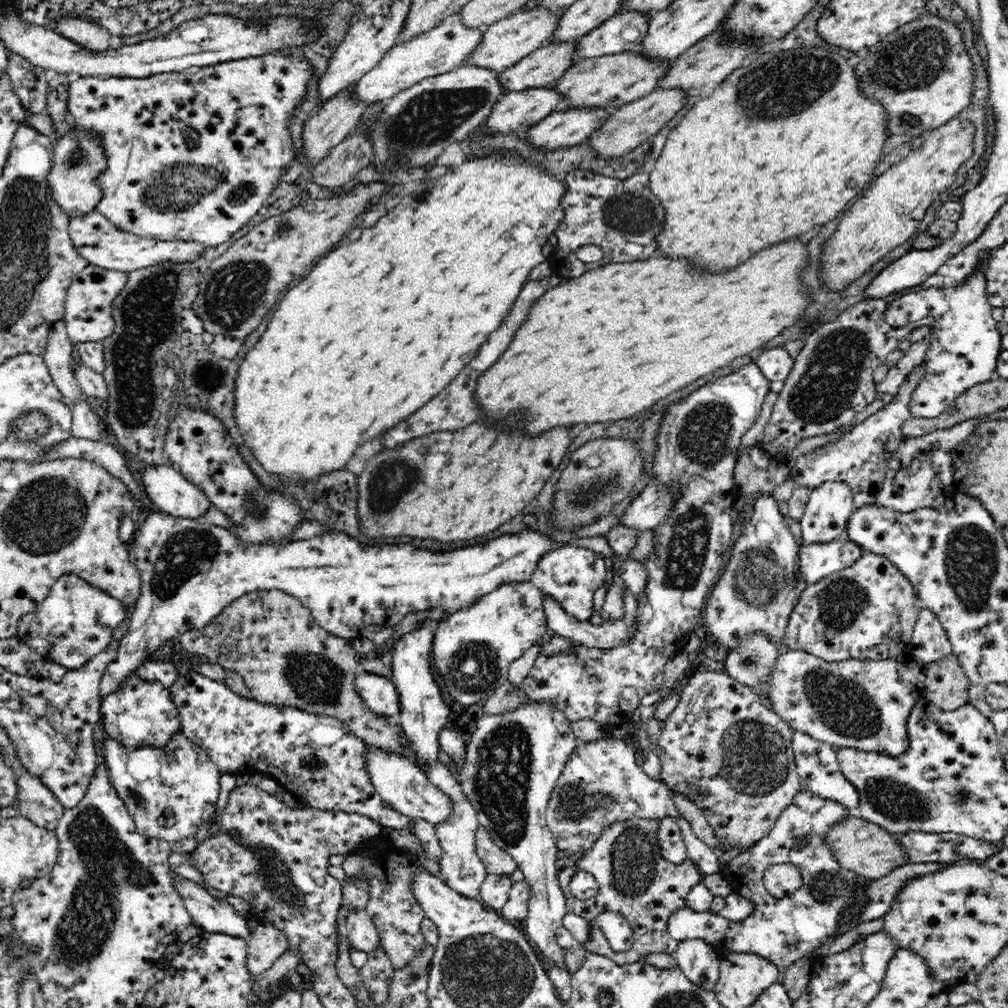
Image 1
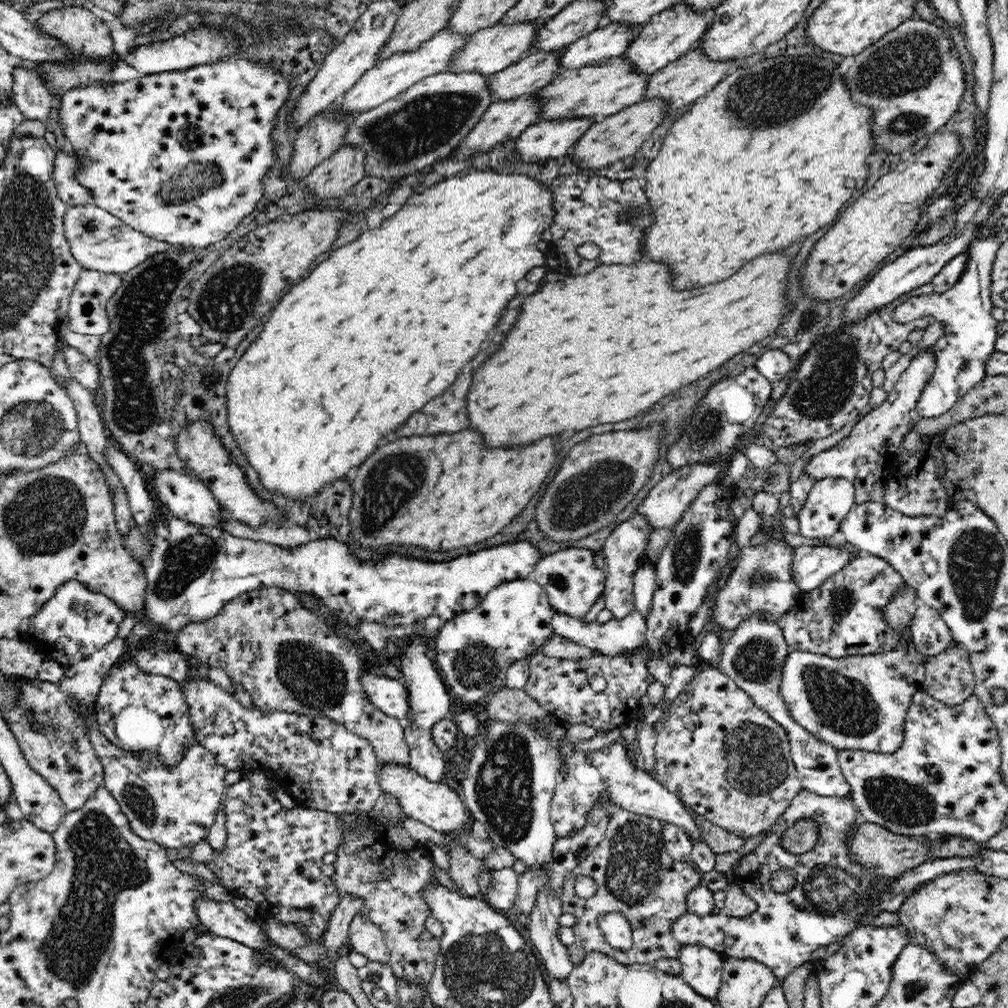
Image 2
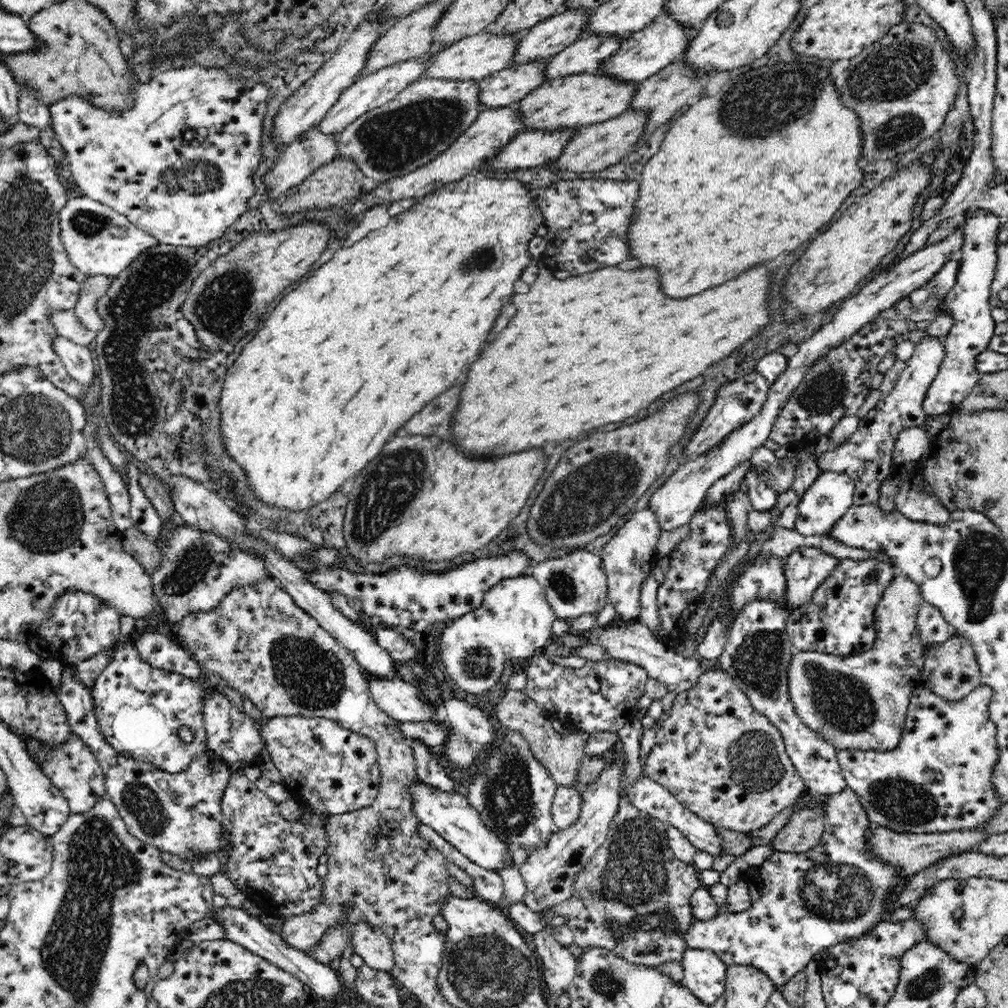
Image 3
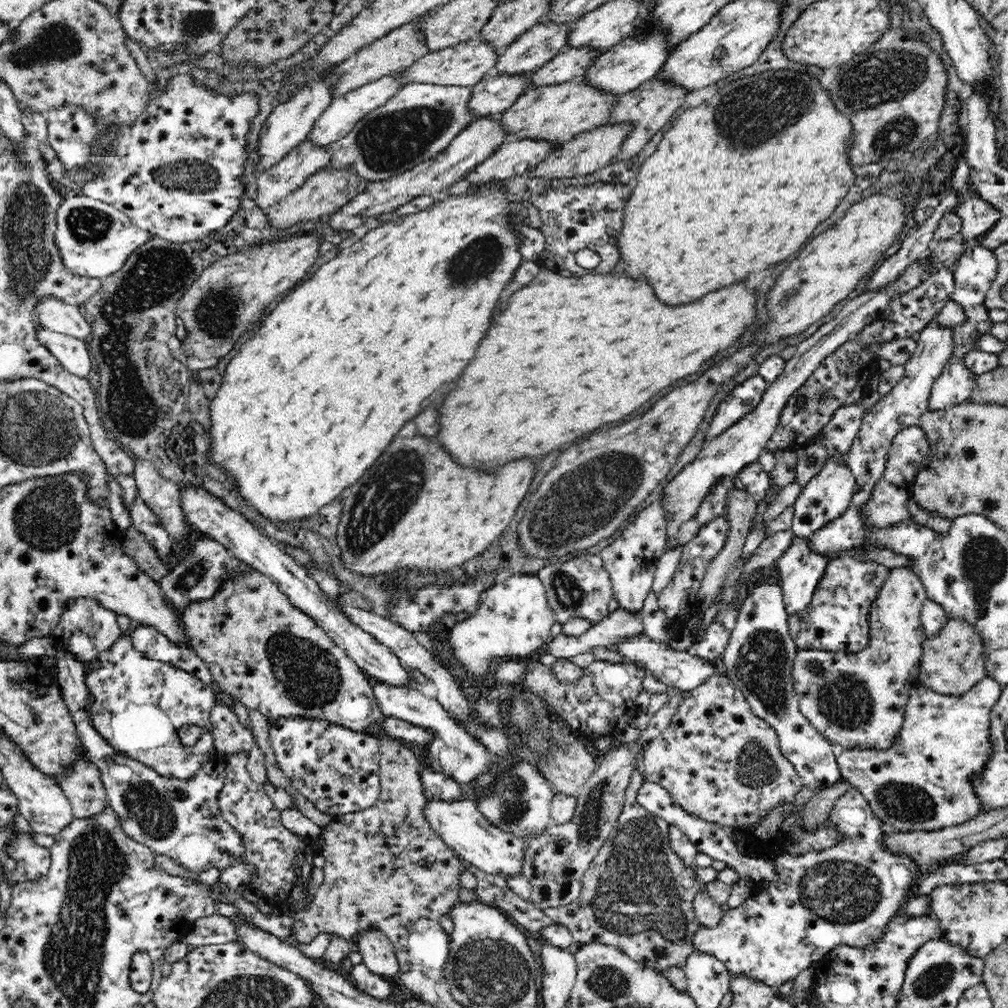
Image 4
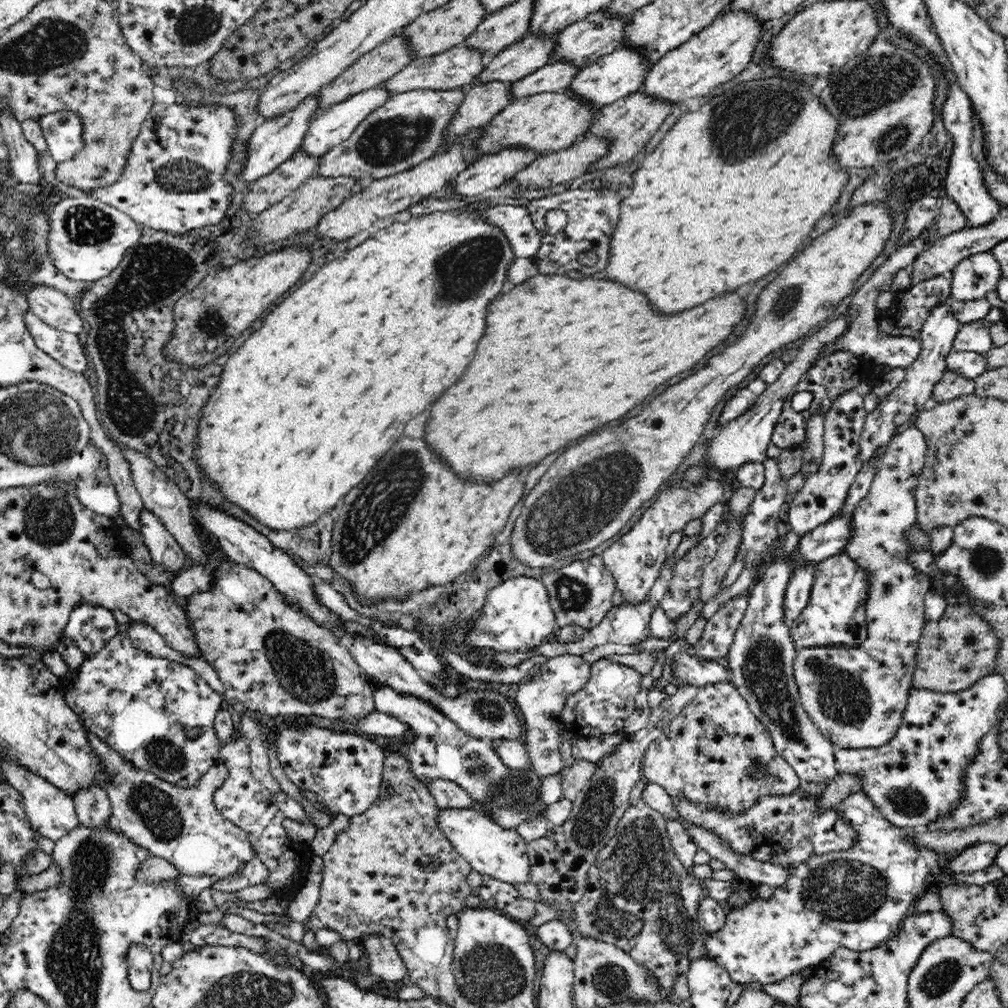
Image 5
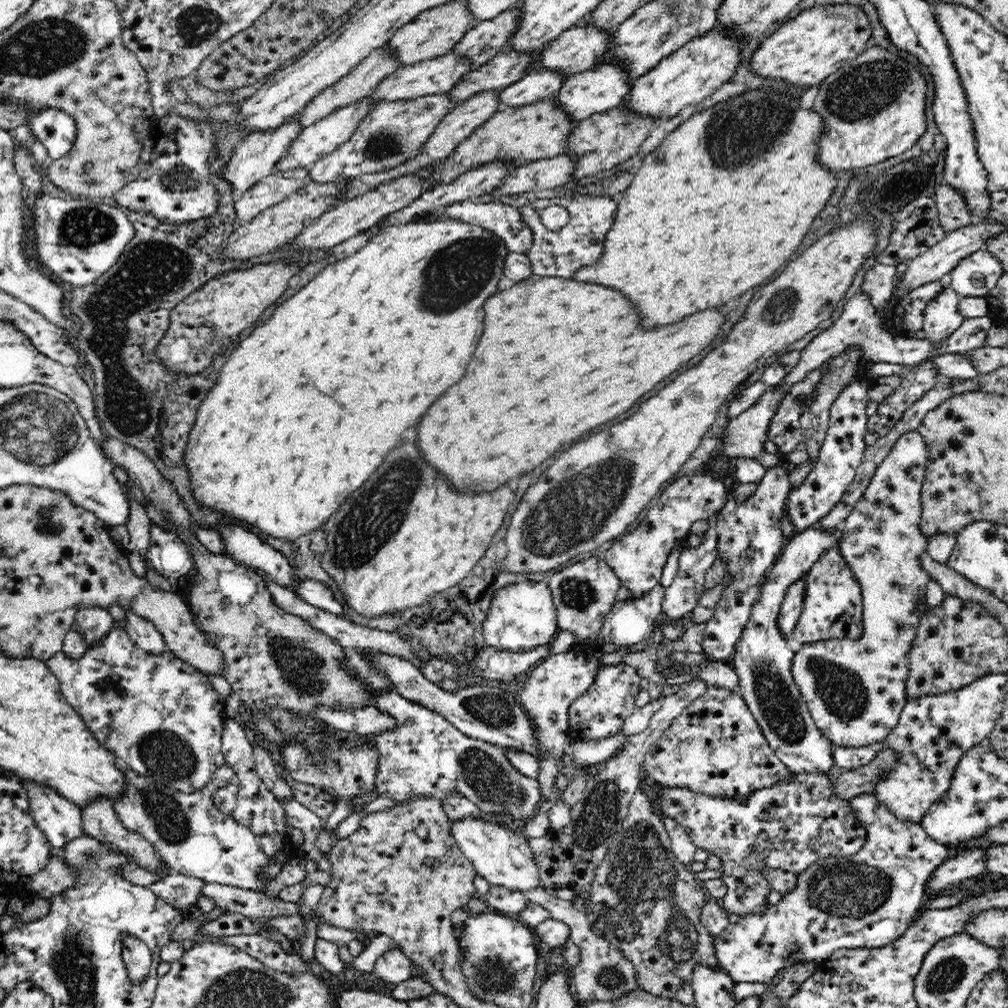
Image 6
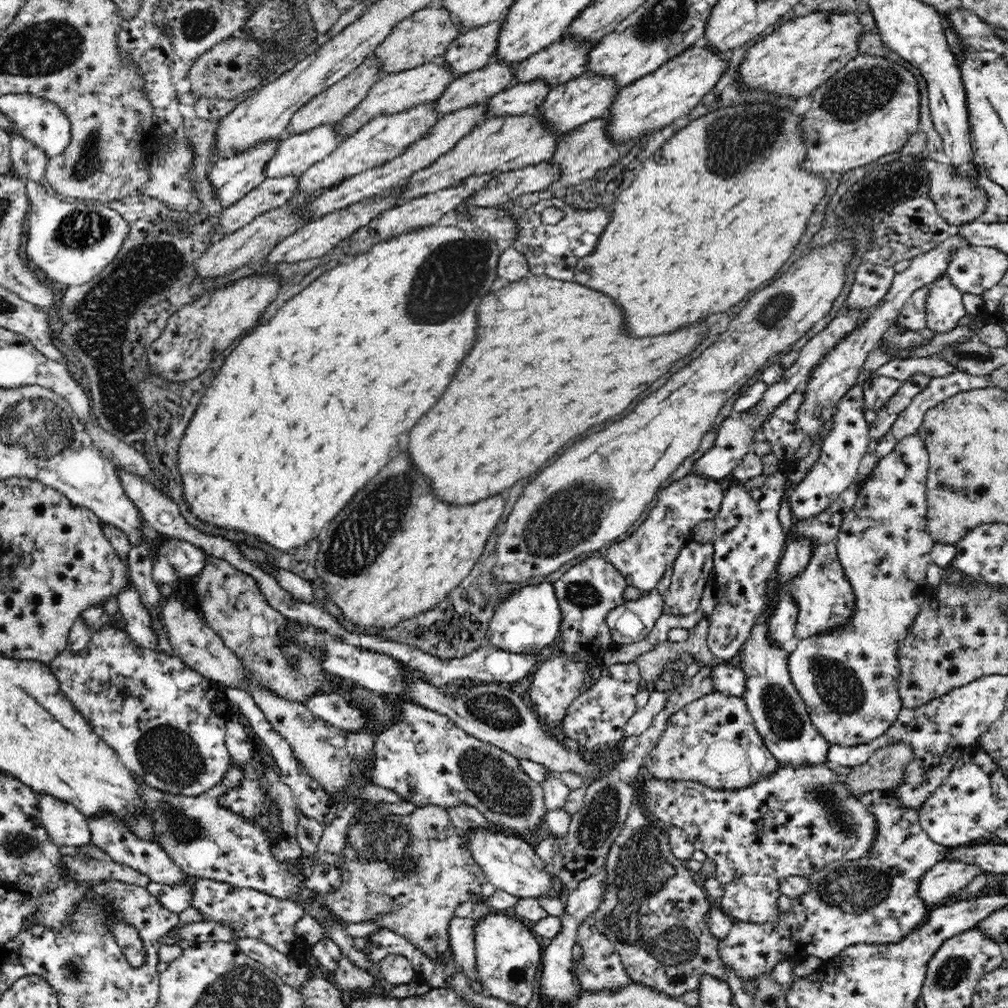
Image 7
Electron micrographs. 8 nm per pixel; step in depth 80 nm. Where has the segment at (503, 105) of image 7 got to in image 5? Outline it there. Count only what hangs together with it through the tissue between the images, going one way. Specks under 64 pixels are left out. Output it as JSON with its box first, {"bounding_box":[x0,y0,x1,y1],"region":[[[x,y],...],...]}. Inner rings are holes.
{"bounding_box":[514,60,581,99],"region":[[[556,60],[542,66],[533,74],[526,76],[516,83],[514,87],[514,99],[522,99],[538,91],[558,91],[568,87],[569,84],[581,72],[581,66],[571,64],[569,60]]]}

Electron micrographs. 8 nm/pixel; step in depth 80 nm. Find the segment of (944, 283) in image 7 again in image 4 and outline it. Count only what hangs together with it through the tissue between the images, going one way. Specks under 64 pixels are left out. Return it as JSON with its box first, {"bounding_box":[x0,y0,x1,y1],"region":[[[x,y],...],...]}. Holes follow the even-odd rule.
{"bounding_box":[835,321,952,507],"region":[[[930,321],[925,329],[920,331],[920,338],[912,358],[904,365],[902,376],[898,378],[898,384],[864,414],[860,430],[856,439],[846,455],[840,454],[835,460],[838,465],[850,467],[854,473],[855,494],[851,498],[854,506],[860,507],[869,500],[877,480],[882,476],[886,468],[887,452],[892,444],[893,438],[900,429],[910,425],[918,425],[920,417],[928,409],[931,388],[942,368],[950,360],[952,355],[952,327],[942,327],[938,321]]]}

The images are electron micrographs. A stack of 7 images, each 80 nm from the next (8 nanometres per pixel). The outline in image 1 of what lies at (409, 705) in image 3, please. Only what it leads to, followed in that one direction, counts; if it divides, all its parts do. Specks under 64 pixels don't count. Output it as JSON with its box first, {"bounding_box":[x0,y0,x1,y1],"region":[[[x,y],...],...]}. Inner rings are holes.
{"bounding_box":[354,671,399,719],"region":[[[359,671],[354,678],[354,690],[362,704],[376,714],[384,714],[391,719],[399,714],[398,689],[389,677]]]}

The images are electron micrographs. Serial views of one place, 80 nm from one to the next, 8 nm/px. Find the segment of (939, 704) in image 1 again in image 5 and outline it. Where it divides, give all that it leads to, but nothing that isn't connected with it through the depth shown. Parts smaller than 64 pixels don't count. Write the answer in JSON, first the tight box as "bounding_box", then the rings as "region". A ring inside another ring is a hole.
{"bounding_box":[913,606,998,693],"region":[[[950,606],[935,621],[925,621],[918,641],[917,664],[913,672],[913,689],[938,693],[955,693],[969,689],[972,684],[993,672],[998,652],[997,640],[991,628],[979,620],[966,606]]]}

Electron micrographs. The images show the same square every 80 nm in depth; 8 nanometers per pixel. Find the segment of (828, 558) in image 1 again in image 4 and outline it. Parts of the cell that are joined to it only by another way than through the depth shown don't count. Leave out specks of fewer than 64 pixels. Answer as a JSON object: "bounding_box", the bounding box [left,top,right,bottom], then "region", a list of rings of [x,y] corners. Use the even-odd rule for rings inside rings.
{"bounding_box":[775,537,829,615],"region":[[[793,537],[792,544],[775,565],[781,575],[782,595],[789,615],[796,615],[810,604],[829,560],[810,551],[807,540]]]}

